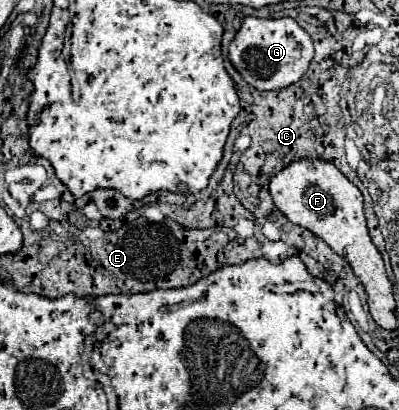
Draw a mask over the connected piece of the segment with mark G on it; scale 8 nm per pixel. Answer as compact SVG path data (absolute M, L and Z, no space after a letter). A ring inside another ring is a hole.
M246 16L236 32L228 58L238 74L256 90L282 90L302 78L314 56L312 38L294 18L256 18Z

